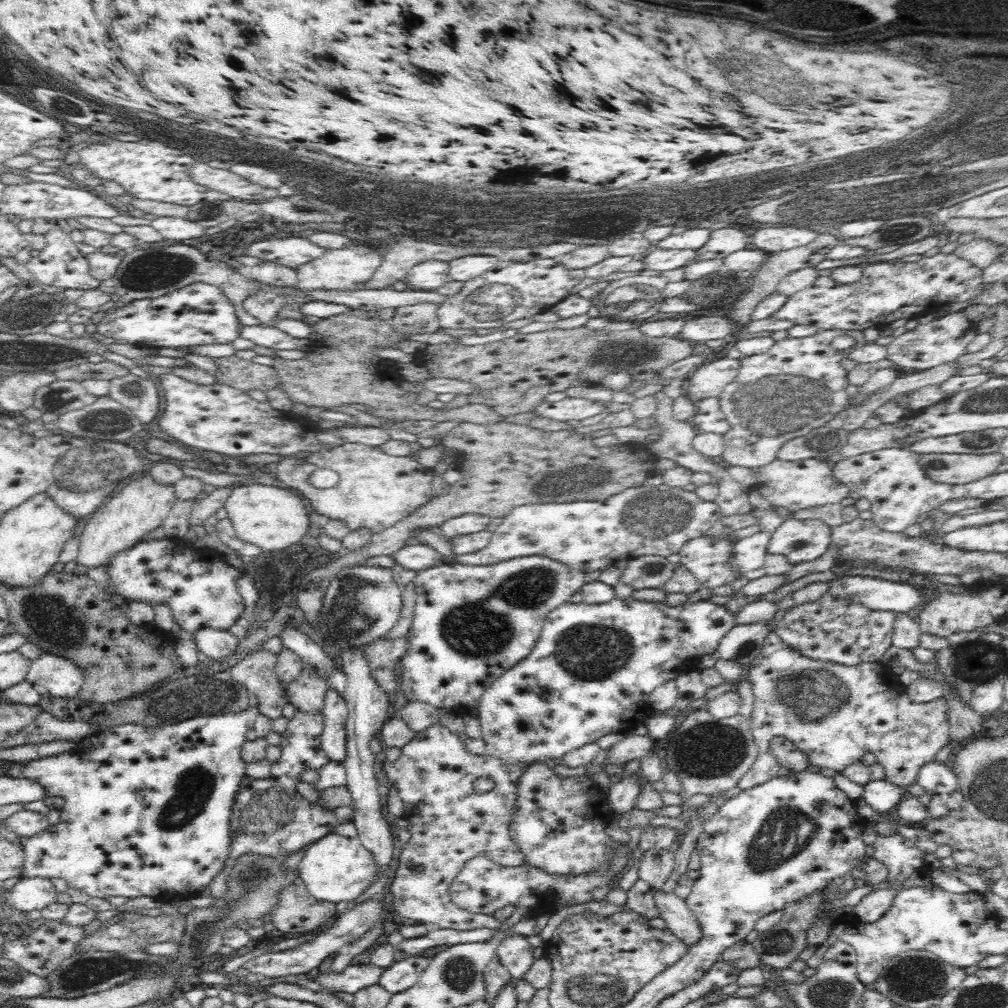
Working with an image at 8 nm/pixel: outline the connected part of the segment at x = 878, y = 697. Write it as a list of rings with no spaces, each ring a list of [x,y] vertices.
[[[770,630],[770,632],[766,635],[762,652],[754,658],[754,662],[752,662],[751,666],[746,669],[745,673],[749,676],[748,681],[750,681],[752,685],[754,694],[754,709],[750,717],[750,722],[753,740],[755,741],[759,752],[753,768],[750,768],[750,771],[746,772],[746,775],[736,786],[736,788],[740,788],[740,791],[749,790],[750,788],[754,788],[754,786],[759,786],[768,780],[772,780],[772,778],[778,777],[778,771],[781,767],[769,750],[769,743],[774,740],[774,738],[785,738],[790,740],[794,745],[796,745],[798,751],[802,752],[803,755],[809,759],[812,766],[820,769],[832,769],[838,771],[838,773],[842,773],[848,766],[850,766],[850,764],[861,761],[866,753],[872,753],[876,757],[876,763],[882,763],[882,766],[886,769],[885,780],[902,789],[916,784],[920,768],[923,768],[924,764],[934,762],[938,752],[949,744],[950,728],[948,701],[946,701],[944,697],[940,697],[936,700],[926,701],[926,704],[914,703],[914,701],[911,701],[910,697],[906,694],[906,686],[899,681],[899,676],[895,675],[888,666],[883,665],[880,661],[870,661],[854,666],[846,666],[844,664],[836,664],[834,662],[812,660],[802,656],[797,650],[790,648],[790,646],[782,642],[782,639],[775,633],[775,631]]]

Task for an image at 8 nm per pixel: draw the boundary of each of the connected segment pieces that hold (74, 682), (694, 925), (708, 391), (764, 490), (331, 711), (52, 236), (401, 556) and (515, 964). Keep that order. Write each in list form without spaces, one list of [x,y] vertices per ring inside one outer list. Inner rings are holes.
[[[42,653],[31,661],[25,679],[52,696],[68,698],[78,694],[82,688],[83,670],[65,658]]]
[[[652,890],[652,899],[660,911],[659,917],[665,920],[670,932],[685,945],[692,946],[702,938],[698,919],[688,908],[685,899],[676,896],[675,892],[660,890]]]
[[[718,358],[698,366],[696,372],[688,374],[690,384],[685,386],[688,388],[688,398],[697,402],[704,398],[718,397],[738,377],[739,368],[740,360],[732,358]]]
[[[778,458],[766,464],[757,472],[757,490],[771,505],[782,506],[792,513],[804,508],[826,506],[826,504],[840,503],[850,494],[850,488],[840,484],[832,475],[832,470],[822,460],[802,460],[802,462],[784,462]]]
[[[335,689],[324,694],[323,732],[321,746],[331,762],[343,764],[347,754],[346,720],[347,705],[341,693]]]
[[[53,228],[51,231],[46,232],[45,240],[47,246],[40,251],[40,254],[36,258],[29,258],[28,262],[24,265],[26,269],[32,273],[32,277],[40,284],[50,284],[50,286],[56,286],[60,290],[88,290],[98,289],[98,286],[103,286],[100,282],[94,280],[90,275],[89,263],[80,252],[78,252],[79,244],[74,244],[70,240],[70,236],[66,232],[62,232],[62,229]],[[86,262],[86,264],[84,264]]]
[[[422,543],[403,546],[392,557],[402,568],[416,572],[447,562],[437,550]]]
[[[510,933],[499,942],[495,956],[514,979],[522,979],[534,964],[533,947],[524,935]]]

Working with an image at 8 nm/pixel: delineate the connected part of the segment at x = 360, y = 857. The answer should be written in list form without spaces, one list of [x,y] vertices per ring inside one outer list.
[[[326,833],[326,836],[315,841],[306,850],[299,864],[300,882],[306,885],[308,892],[316,899],[326,902],[349,902],[360,896],[375,880],[376,863],[360,839],[346,838],[336,833]]]

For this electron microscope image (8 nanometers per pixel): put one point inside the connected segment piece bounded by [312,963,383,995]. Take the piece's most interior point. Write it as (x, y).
(354, 977)

